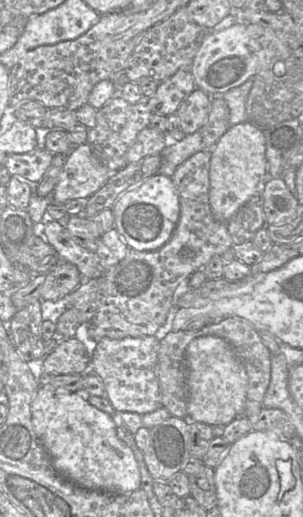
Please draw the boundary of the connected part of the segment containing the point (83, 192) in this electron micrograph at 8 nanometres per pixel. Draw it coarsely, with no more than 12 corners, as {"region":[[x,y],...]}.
{"region":[[86,142],[65,157],[52,204],[88,199],[110,174]]}

